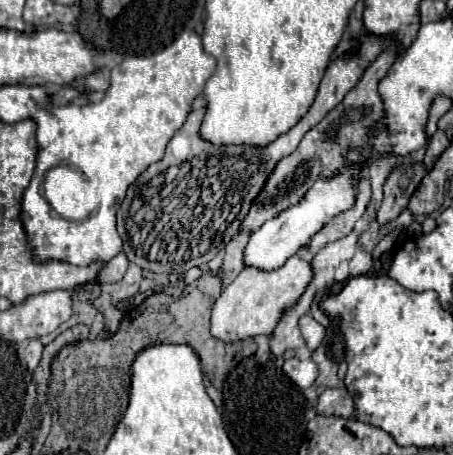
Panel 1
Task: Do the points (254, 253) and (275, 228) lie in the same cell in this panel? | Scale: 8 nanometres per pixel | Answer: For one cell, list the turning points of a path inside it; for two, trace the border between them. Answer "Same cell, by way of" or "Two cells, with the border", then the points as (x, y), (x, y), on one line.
Same cell, by way of (266, 241)

